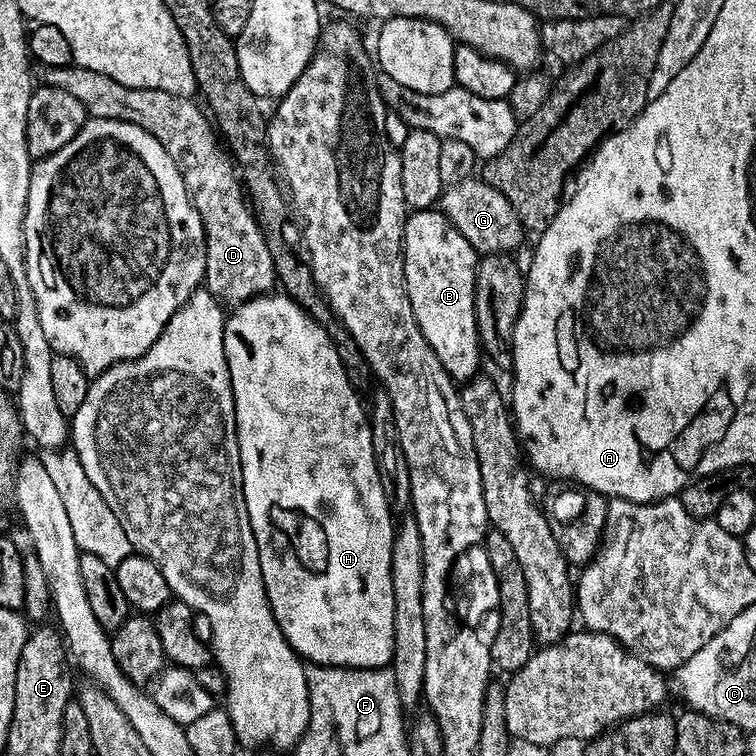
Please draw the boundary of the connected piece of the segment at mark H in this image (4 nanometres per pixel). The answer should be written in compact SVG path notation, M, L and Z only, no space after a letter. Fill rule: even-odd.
M261 294L256 299L248 300L246 303L239 305L233 312L236 313L233 316L231 313L224 321L224 353L228 359L228 369L232 379L232 393L236 403L236 437L240 447L240 469L242 470L242 486L244 487L244 497L246 498L246 510L248 511L250 526L258 546L258 562L262 566L262 582L266 590L266 598L270 602L274 618L278 622L282 634L288 639L288 645L296 651L297 656L305 661L329 668L347 668L349 670L367 670L391 665L392 647L394 646L394 586L392 585L392 537L394 535L394 519L392 520L392 518L394 518L394 512L390 507L390 497L384 493L382 482L379 481L374 446L372 445L369 413L366 411L366 408L360 405L360 400L356 397L359 396L357 389L353 388L352 383L346 378L346 370L334 350L332 340L326 334L326 330L322 330L322 326L318 326L318 322L314 322L314 318L309 316L303 308L295 304L290 297L283 294Z

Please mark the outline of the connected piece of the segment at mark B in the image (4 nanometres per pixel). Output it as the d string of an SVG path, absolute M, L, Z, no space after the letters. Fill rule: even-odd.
M416 210L411 213L404 221L404 285L408 291L410 298L410 306L416 315L418 326L422 330L422 334L426 338L426 342L430 342L430 346L434 350L434 354L438 354L438 362L442 362L442 366L448 371L448 375L456 382L467 382L481 371L480 356L482 360L482 345L480 337L476 332L476 267L478 265L478 253L472 248L470 242L459 233L458 229L453 226L451 221L440 210Z

